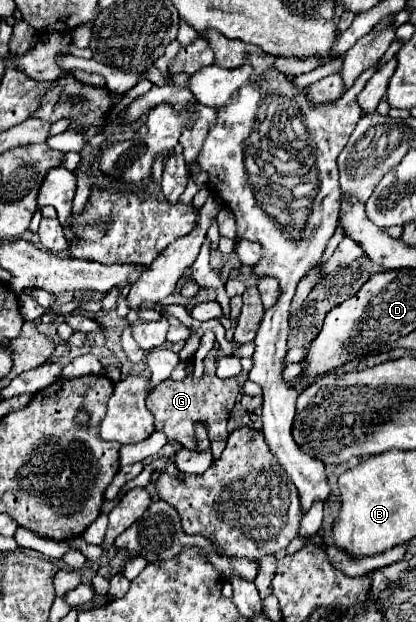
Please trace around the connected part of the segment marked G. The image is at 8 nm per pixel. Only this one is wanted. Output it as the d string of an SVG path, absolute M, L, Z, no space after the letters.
M209 351L205 357L205 373L199 381L193 377L187 377L183 381L161 381L147 397L147 409L155 417L155 431L165 433L169 439L179 441L187 449L195 449L195 433L193 433L193 423L195 421L205 421L209 439L211 439L211 453L213 461L221 457L221 451L225 449L225 439L227 439L227 417L229 411L233 409L239 393L239 385L235 379L219 379L215 375L215 357L217 351Z

